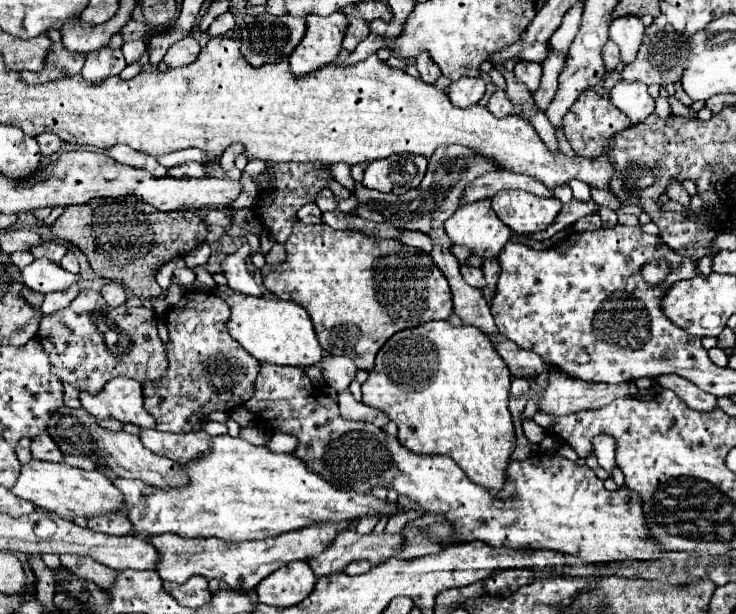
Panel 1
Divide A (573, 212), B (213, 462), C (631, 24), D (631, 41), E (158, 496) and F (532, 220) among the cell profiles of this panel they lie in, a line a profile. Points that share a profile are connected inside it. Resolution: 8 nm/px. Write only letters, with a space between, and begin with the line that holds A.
A
B E
C D
F

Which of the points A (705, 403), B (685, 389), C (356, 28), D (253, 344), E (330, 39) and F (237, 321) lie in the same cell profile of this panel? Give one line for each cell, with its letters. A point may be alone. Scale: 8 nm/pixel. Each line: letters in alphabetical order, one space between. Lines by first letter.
A B
C
D F
E

